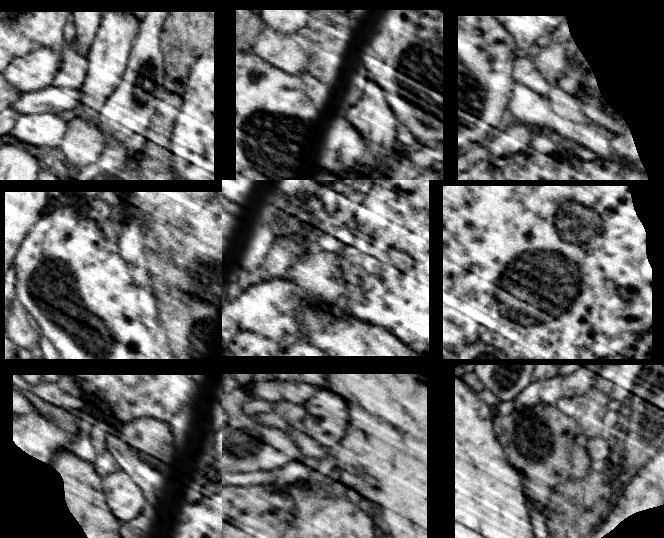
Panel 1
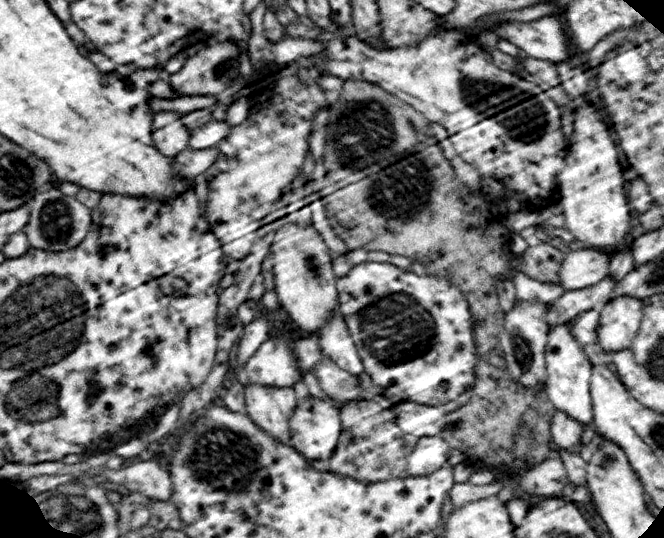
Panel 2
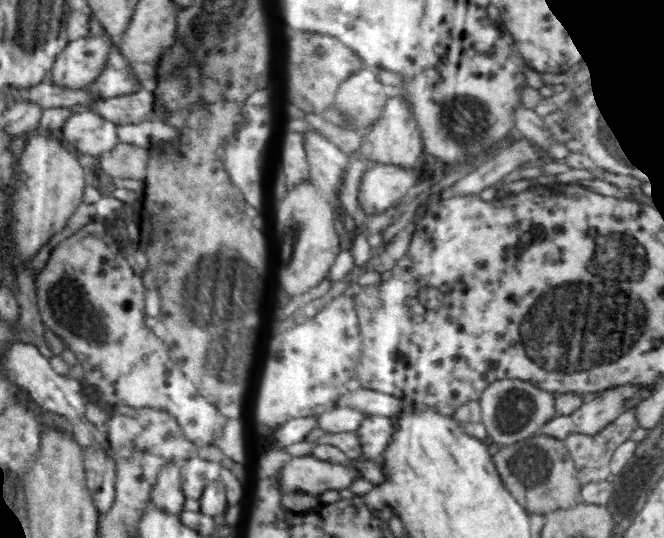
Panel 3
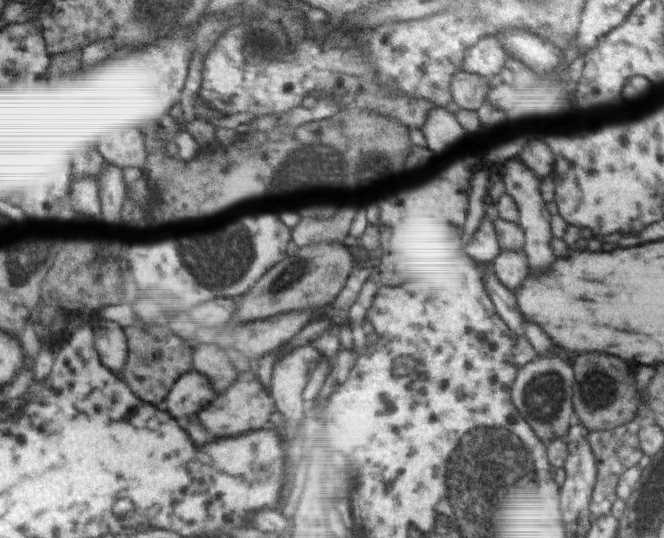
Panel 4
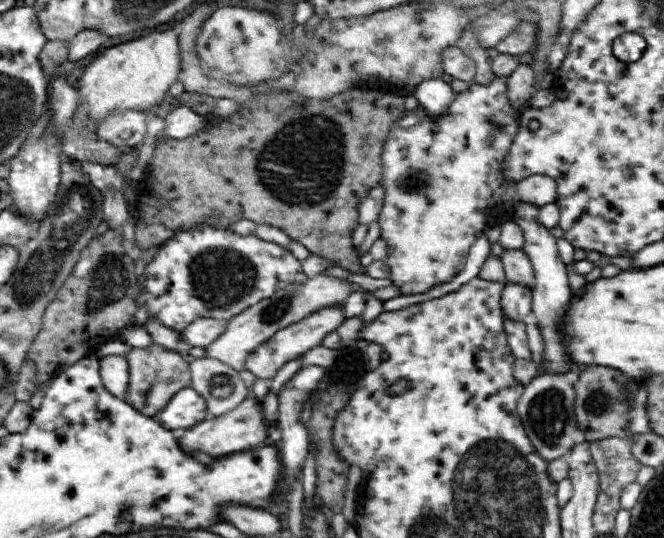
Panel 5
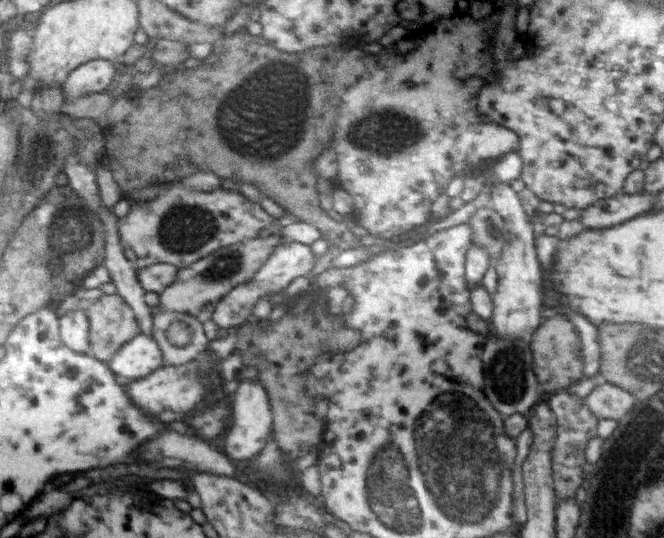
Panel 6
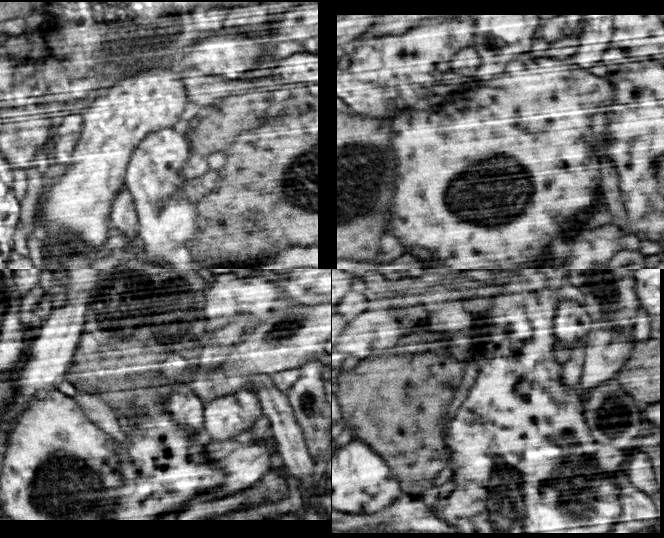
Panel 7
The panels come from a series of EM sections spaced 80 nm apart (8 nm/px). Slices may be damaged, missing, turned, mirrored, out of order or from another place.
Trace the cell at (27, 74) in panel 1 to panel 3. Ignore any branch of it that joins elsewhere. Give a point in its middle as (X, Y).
(74, 67)

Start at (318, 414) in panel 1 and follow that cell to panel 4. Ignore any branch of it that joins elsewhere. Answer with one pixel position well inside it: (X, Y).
(510, 268)

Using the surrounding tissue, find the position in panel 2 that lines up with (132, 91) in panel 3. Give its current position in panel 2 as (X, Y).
(559, 330)

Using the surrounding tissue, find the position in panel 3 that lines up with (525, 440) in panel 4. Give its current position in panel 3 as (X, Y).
(548, 377)

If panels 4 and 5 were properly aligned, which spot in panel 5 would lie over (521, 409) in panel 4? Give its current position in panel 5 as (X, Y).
(524, 423)

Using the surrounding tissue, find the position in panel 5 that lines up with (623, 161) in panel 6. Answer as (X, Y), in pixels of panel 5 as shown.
(660, 209)

